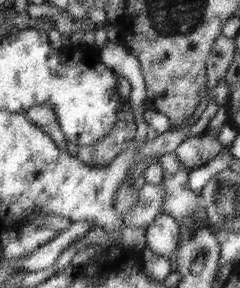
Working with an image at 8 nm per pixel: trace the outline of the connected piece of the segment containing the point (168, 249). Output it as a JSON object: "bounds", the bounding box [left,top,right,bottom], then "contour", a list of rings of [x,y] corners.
{"bounds":[146,214,181,258],"contour":[[[160,214],[146,227],[146,246],[153,253],[173,258],[181,245],[181,224],[177,218]]]}

